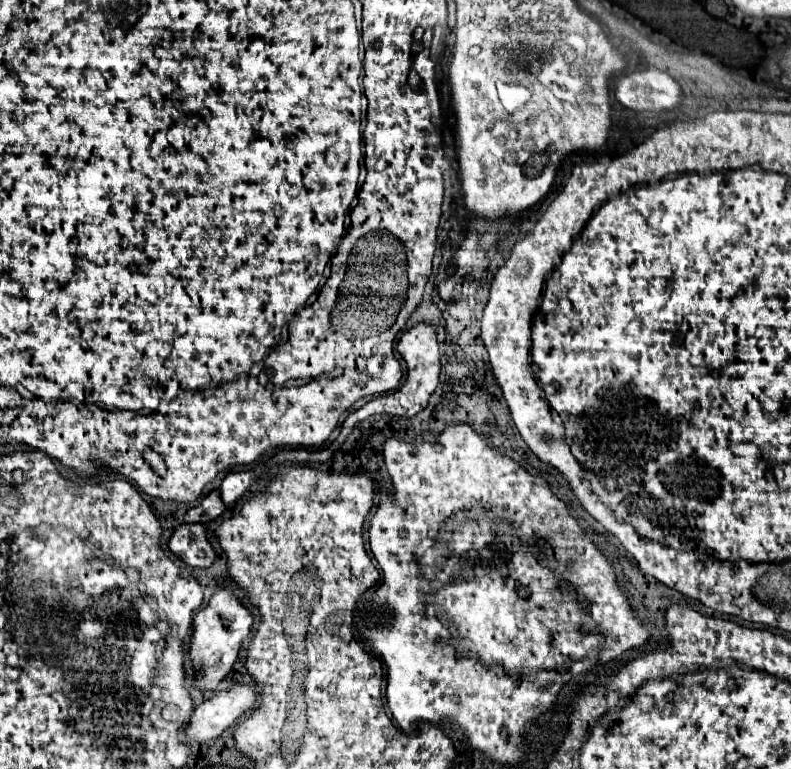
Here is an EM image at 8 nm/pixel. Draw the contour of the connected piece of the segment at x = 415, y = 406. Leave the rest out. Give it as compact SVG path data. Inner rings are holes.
M421 323L415 325L411 331L403 333L399 343L397 343L397 351L401 353L401 357L407 363L407 379L405 383L395 391L395 399L375 399L373 403L367 403L367 407L361 407L357 413L353 411L351 417L345 421L341 435L347 435L359 421L367 419L369 415L377 415L377 413L389 413L389 415L399 415L399 417L413 417L419 411L423 411L429 403L431 393L435 391L437 383L439 383L439 343L437 343L437 327L429 325L429 323Z

